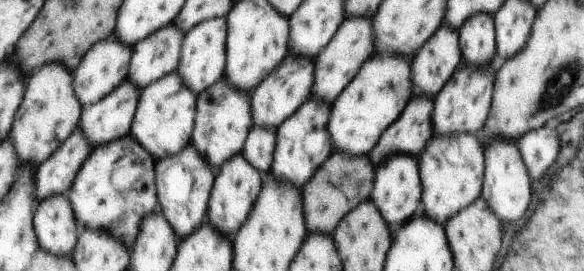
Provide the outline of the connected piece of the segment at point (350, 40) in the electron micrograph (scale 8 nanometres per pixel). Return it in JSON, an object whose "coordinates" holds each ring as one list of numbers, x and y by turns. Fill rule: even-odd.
{"coordinates":[[371,17,346,18,338,26,338,30,331,37,329,44,313,58,314,86,312,87,311,95,319,98,319,100,323,100,323,102,332,103,343,88,347,86,347,83,355,76,361,64,371,57,373,52]]}

